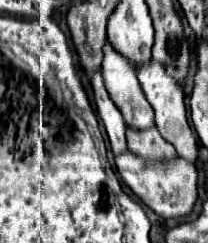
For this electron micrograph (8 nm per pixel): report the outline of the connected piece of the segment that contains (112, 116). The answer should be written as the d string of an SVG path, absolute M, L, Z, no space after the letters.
M97 72L91 80L93 84L93 92L95 92L95 104L97 104L97 114L105 124L109 142L111 142L111 150L113 154L123 154L127 150L127 140L125 140L125 124L123 124L123 116L119 116L119 110L115 108L115 104L111 102L111 98L107 96L105 84L103 84L103 76L101 72Z

